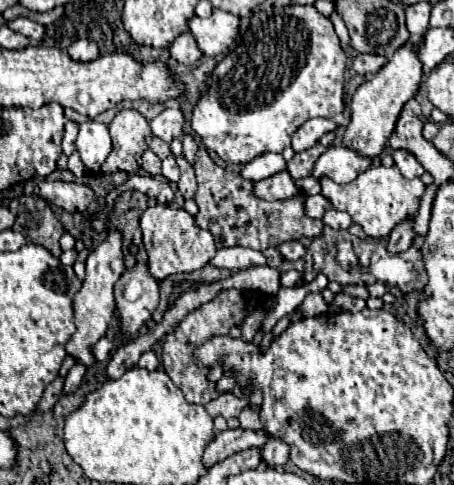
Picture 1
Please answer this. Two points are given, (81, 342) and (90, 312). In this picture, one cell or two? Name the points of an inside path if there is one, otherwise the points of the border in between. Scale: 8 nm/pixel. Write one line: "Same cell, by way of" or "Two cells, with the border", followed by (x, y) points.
Same cell, by way of (85, 327)

